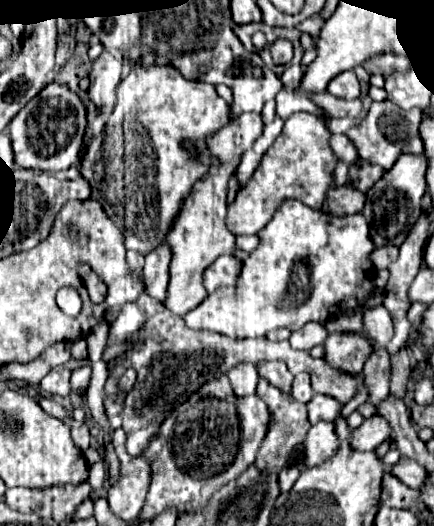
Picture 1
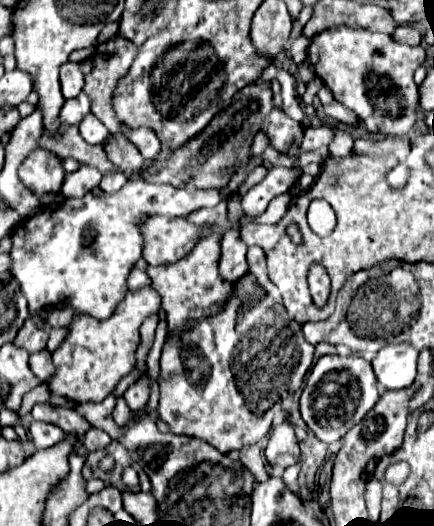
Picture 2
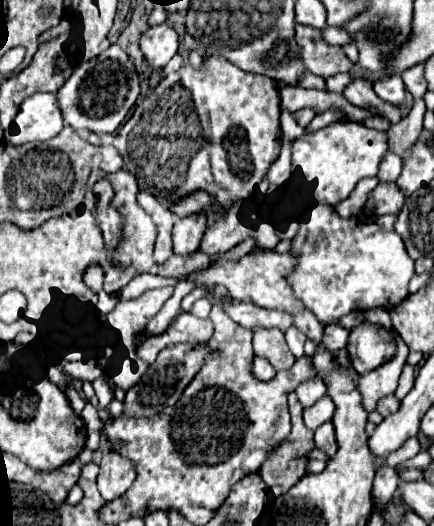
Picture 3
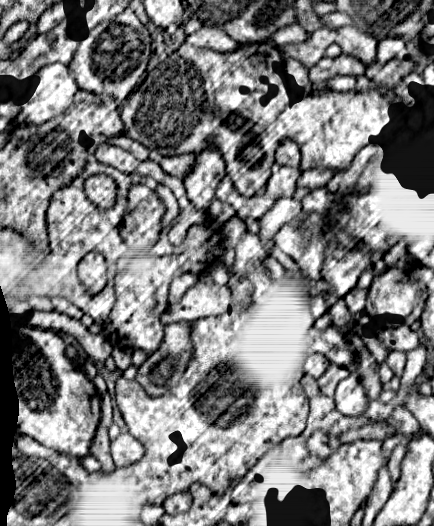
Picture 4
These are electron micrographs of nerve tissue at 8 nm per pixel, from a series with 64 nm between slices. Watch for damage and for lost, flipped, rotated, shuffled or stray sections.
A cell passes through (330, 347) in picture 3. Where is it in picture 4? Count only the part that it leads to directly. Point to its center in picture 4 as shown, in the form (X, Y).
(356, 302)

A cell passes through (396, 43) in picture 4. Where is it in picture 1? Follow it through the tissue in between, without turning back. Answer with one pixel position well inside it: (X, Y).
(346, 85)

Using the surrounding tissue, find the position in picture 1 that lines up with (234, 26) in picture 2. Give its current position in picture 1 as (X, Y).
(160, 493)

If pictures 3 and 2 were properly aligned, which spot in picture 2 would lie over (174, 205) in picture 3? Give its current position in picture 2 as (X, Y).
(248, 296)

